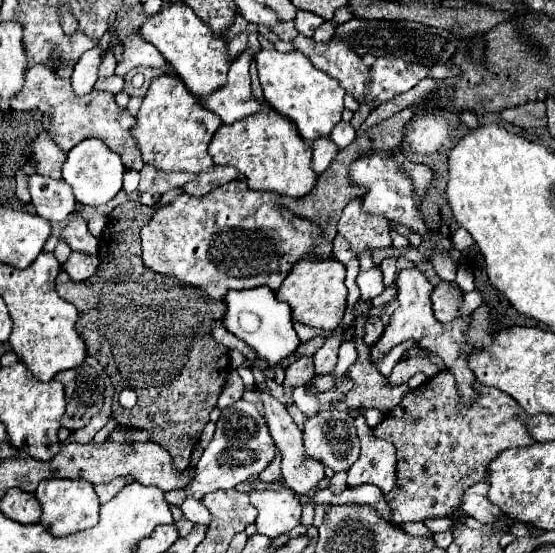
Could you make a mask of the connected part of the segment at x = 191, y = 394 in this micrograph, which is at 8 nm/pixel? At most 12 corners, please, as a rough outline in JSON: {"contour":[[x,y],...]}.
{"contour":[[128,201],[56,291],[120,427],[190,465],[230,371],[224,301],[148,271]]}

